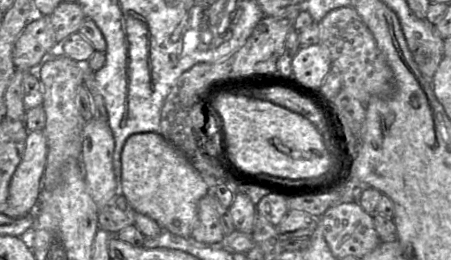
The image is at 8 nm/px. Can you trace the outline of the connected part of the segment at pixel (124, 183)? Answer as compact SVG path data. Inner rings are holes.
M158 133L133 134L121 153L120 193L136 213L146 215L174 235L190 238L198 220L198 203L211 190L187 158Z

